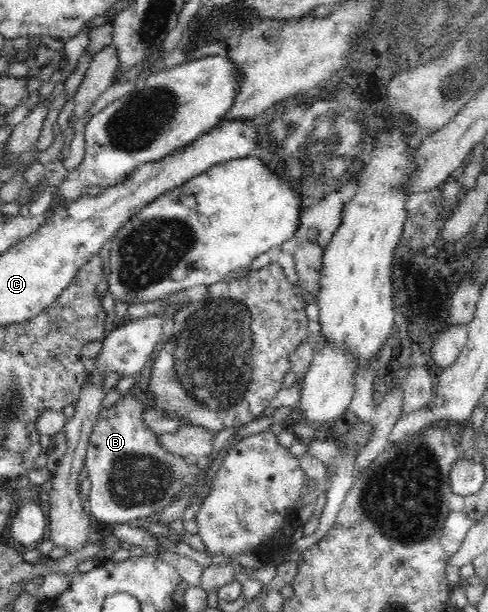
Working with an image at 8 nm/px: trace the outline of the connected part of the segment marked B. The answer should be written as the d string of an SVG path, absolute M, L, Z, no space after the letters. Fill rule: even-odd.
M130 394L122 396L109 408L101 408L95 428L89 436L82 475L87 474L92 487L85 502L88 513L93 514L100 522L131 524L137 518L151 516L171 505L175 496L198 478L197 461L189 461L193 458L171 454L171 451L164 448L159 442L158 435L151 432L144 423L142 419L144 410L144 405L137 396Z

